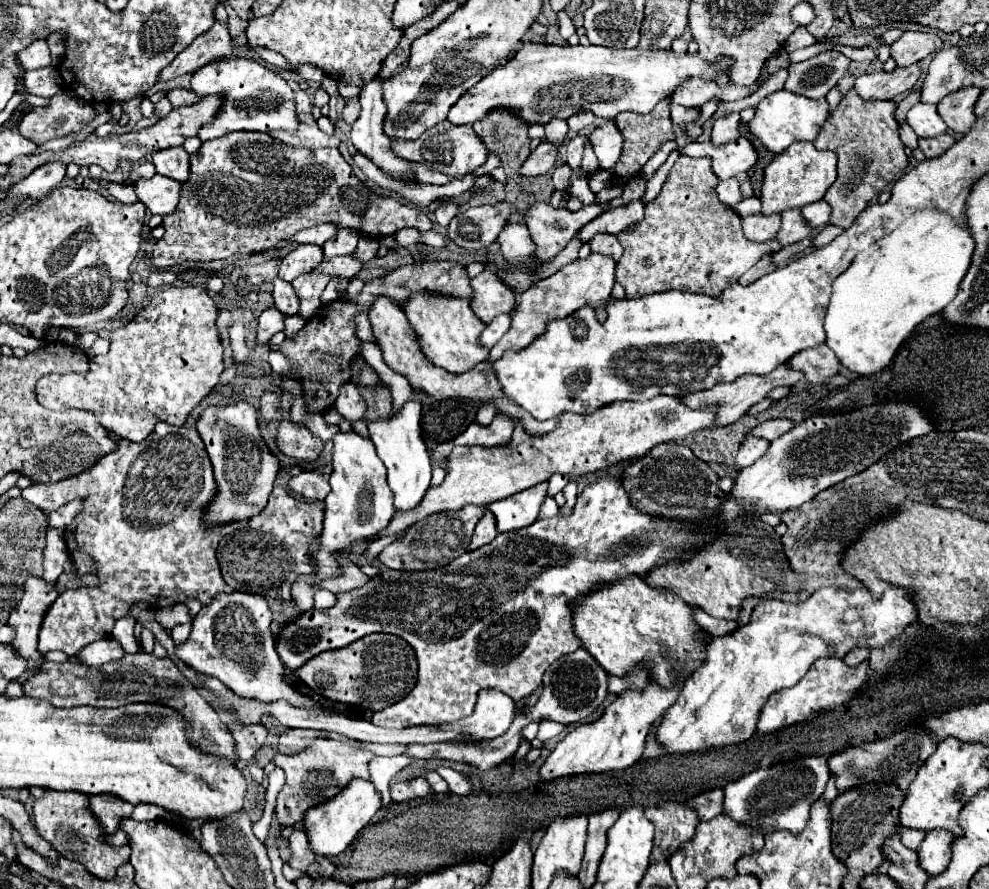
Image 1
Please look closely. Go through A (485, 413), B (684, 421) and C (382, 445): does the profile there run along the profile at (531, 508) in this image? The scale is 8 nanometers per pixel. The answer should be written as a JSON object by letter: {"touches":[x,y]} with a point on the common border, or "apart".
{"A":"apart","B":{"touches":[516,493]},"C":"apart"}

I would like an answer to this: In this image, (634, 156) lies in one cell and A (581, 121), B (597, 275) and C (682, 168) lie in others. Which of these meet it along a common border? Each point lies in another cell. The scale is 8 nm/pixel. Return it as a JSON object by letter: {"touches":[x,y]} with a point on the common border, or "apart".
{"A":"apart","B":"apart","C":"apart"}

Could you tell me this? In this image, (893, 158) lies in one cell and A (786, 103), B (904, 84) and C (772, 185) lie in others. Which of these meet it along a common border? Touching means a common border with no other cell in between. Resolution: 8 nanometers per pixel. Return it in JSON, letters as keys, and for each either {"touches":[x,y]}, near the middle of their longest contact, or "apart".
{"A":{"touches":[822,126]},"B":{"touches":[869,100]},"C":{"touches":[836,164]}}

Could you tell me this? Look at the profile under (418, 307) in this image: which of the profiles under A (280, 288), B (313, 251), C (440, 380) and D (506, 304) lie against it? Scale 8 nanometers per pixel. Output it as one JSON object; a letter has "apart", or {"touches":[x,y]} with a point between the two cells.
{"A":"apart","B":"apart","C":{"touches":[425,354]},"D":{"touches":[475,313]}}

